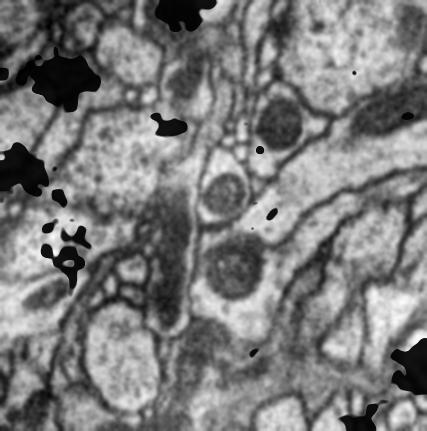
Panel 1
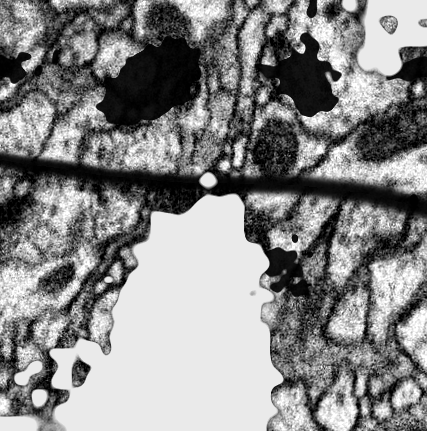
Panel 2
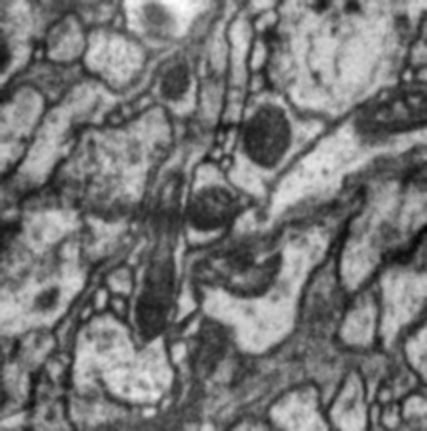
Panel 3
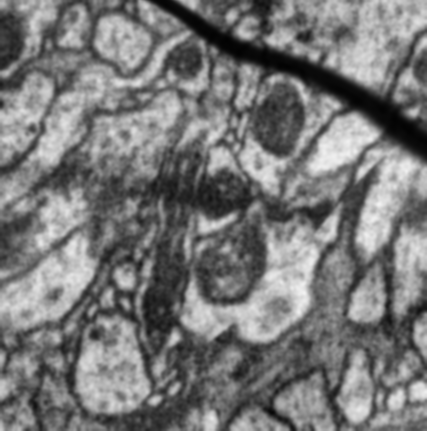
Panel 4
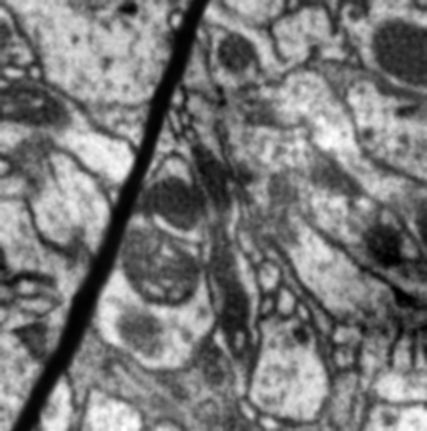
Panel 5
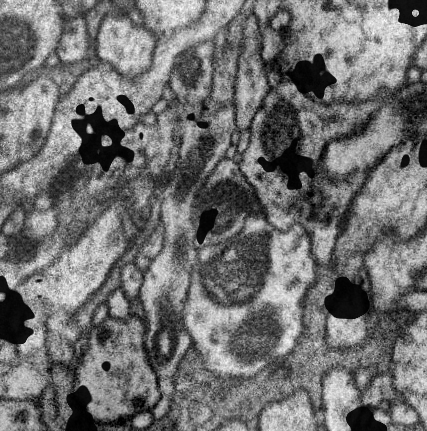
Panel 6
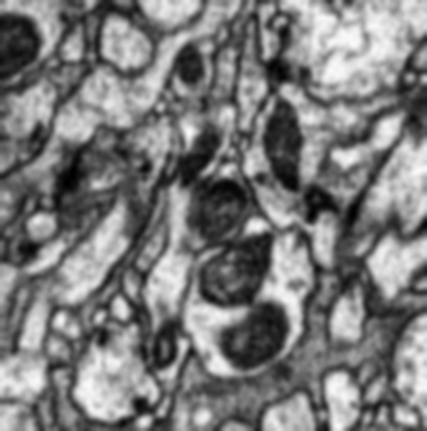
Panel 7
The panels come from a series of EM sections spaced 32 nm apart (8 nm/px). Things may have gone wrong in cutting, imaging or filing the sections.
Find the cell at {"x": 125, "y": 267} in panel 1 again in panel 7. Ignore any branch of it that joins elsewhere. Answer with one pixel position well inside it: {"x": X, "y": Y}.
{"x": 132, "y": 282}

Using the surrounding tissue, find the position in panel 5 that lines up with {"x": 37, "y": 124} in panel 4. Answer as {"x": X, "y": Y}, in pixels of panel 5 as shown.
{"x": 362, "y": 130}

